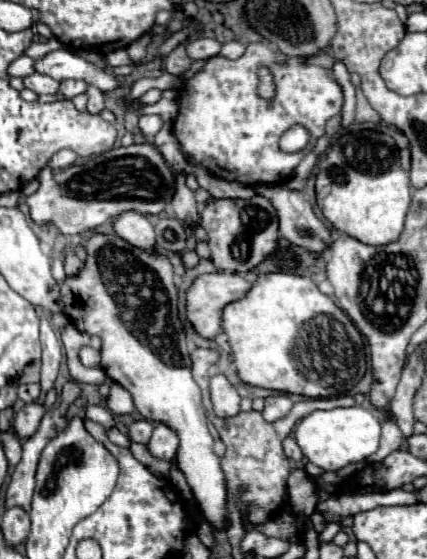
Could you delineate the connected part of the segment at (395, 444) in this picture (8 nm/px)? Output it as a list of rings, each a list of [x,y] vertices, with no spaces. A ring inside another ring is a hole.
[[[385,420],[385,422],[381,424],[381,428],[383,428],[381,446],[379,446],[379,450],[369,458],[371,462],[383,460],[385,456],[389,456],[391,452],[395,452],[395,450],[399,450],[399,448],[403,446],[403,436],[401,436],[401,432],[399,432],[399,428],[397,428],[397,424],[395,424],[393,420]]]

